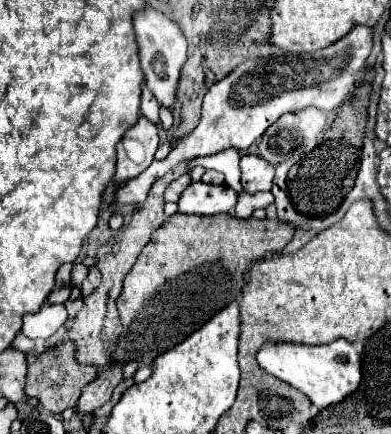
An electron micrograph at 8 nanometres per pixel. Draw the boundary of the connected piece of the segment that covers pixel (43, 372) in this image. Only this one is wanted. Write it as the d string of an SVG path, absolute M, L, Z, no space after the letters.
M67 342L55 350L45 350L45 354L39 358L33 358L33 356L27 356L27 358L29 358L29 372L27 372L25 394L29 398L39 400L39 404L53 414L61 414L67 408L75 408L77 394L81 392L81 388L87 386L99 374L99 368L79 366L73 358L73 348Z

